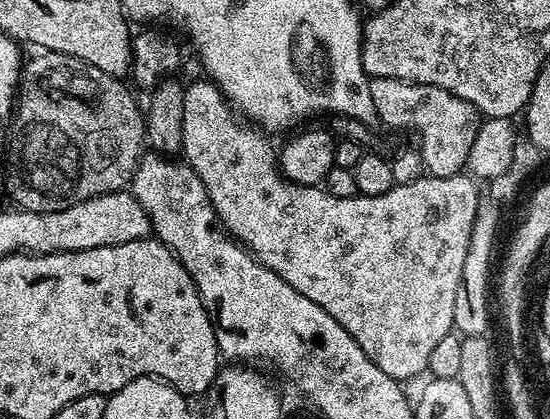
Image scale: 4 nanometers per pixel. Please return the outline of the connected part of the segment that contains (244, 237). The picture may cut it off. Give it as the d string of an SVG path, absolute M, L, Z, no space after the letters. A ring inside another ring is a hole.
M200 78L193 85L185 88L185 97L183 98L183 142L181 143L181 152L184 159L199 174L203 186L213 203L213 209L217 211L217 219L220 227L224 228L238 244L248 248L250 254L263 266L275 270L287 286L299 290L303 298L311 298L315 306L323 306L355 342L387 374L392 380L406 382L412 376L417 376L420 372L424 373L429 367L431 350L439 343L442 338L447 338L454 331L453 319L455 318L455 294L459 294L459 286L463 278L463 262L467 262L467 250L471 242L473 233L473 223L477 217L477 206L479 197L477 197L478 185L474 177L468 174L458 174L456 176L431 176L421 174L418 180L409 180L406 184L401 182L394 183L387 194L375 194L374 196L362 196L360 194L351 198L335 198L325 192L324 187L294 184L292 181L282 175L278 161L275 159L275 148L269 145L266 135L263 135L256 127L246 126L235 115L232 108L229 107L229 101L225 95L219 91L216 84L208 79Z

